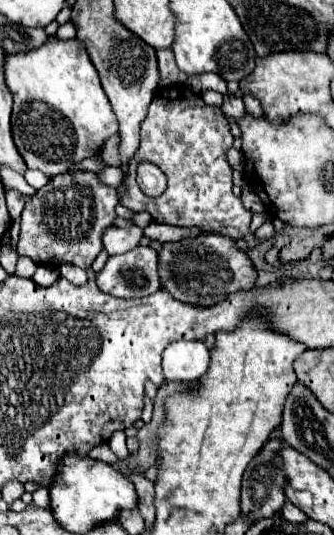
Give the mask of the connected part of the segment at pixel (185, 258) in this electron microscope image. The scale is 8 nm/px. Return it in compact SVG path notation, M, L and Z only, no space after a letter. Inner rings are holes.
M198 233L196 237L164 243L158 251L158 273L164 291L194 307L212 307L222 303L230 293L250 291L258 277L250 257L238 249L234 239L220 233Z

